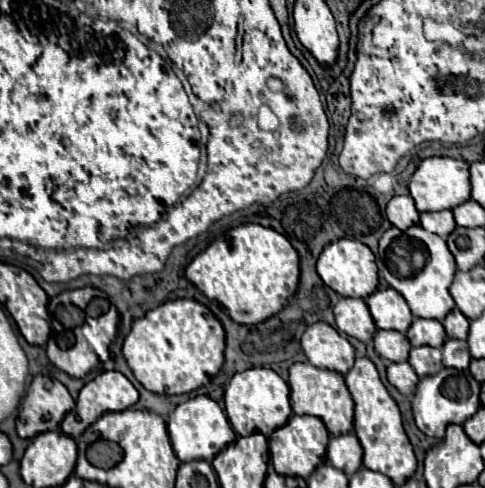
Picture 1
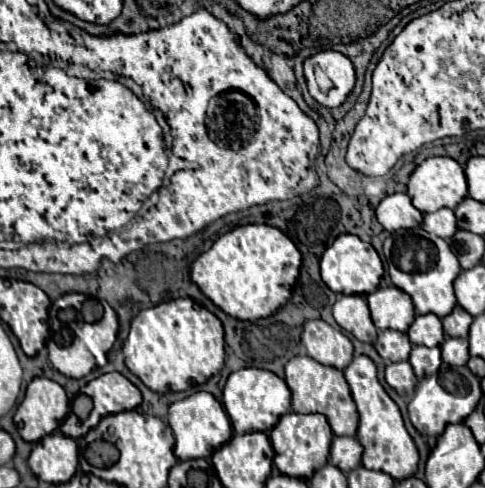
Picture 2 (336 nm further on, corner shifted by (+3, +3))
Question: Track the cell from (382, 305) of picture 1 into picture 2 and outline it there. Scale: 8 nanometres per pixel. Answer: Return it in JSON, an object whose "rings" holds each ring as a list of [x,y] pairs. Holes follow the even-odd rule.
{"rings":[[[398,287],[376,289],[366,297],[372,321],[378,329],[406,331],[414,321],[414,305]]]}

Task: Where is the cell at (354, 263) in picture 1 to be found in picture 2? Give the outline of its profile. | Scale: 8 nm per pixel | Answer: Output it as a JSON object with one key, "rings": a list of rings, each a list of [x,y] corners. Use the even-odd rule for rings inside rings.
{"rings":[[[344,233],[340,237],[336,237],[336,241],[324,251],[322,259],[320,259],[320,273],[322,273],[322,281],[336,293],[344,293],[344,295],[370,295],[372,291],[378,289],[380,281],[382,281],[382,261],[376,253],[376,249],[362,241],[356,235]]]}

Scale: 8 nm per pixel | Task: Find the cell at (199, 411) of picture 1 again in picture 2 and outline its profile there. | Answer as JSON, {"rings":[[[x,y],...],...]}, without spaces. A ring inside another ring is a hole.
{"rings":[[[198,391],[182,401],[170,405],[166,423],[174,433],[174,455],[180,461],[186,459],[208,459],[216,449],[220,449],[232,437],[232,425],[224,407],[206,391]]]}

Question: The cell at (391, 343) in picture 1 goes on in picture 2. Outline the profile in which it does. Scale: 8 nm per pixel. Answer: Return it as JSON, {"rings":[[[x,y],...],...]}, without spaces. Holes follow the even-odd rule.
{"rings":[[[386,329],[386,331],[378,333],[374,347],[384,361],[406,361],[410,355],[412,343],[406,333]]]}

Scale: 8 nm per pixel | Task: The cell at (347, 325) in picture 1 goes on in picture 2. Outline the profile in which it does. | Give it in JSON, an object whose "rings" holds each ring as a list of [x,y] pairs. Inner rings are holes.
{"rings":[[[340,295],[334,303],[334,319],[336,323],[352,333],[358,341],[374,343],[376,341],[376,327],[370,319],[368,303],[362,295]]]}

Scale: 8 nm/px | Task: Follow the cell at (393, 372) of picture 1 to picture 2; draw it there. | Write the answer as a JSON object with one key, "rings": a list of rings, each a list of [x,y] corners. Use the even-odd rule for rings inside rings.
{"rings":[[[408,361],[386,365],[386,383],[402,397],[412,397],[416,387],[416,375]]]}

